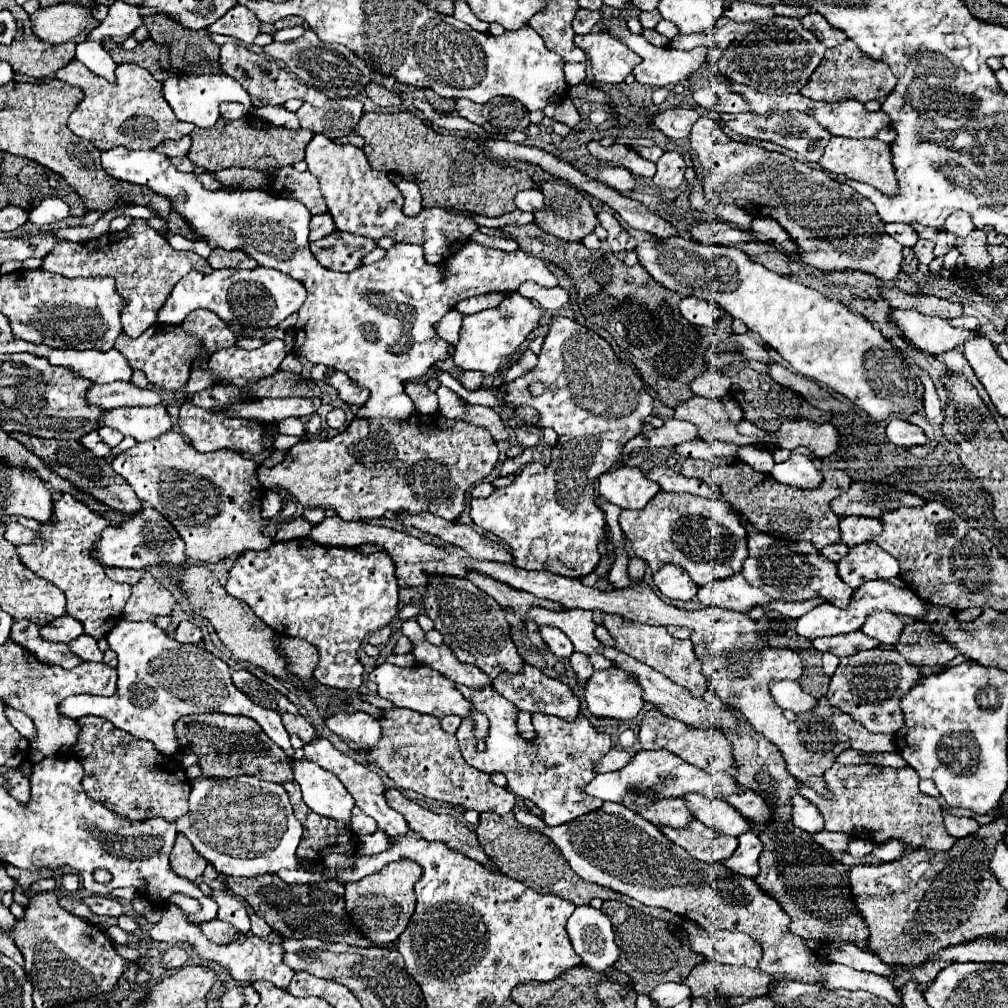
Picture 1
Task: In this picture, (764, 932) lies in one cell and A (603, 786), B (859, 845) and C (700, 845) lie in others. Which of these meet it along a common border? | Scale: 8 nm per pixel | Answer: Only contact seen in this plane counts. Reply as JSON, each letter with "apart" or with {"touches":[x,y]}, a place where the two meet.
{"A":{"touches":[613,802]},"B":"apart","C":{"touches":[685,850]}}

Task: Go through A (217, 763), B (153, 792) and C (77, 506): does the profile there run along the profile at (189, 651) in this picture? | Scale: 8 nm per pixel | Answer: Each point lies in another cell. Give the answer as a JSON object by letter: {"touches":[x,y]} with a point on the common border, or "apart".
{"A":{"touches":[234,714]},"B":{"touches":[128,732]},"C":{"touches":[113,626]}}

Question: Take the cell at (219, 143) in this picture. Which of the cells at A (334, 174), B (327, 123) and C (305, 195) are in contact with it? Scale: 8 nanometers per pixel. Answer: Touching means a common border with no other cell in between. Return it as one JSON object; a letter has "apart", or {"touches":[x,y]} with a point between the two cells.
{"A":{"touches":[306,146]},"B":{"touches":[308,129]},"C":{"touches":[276,166]}}

